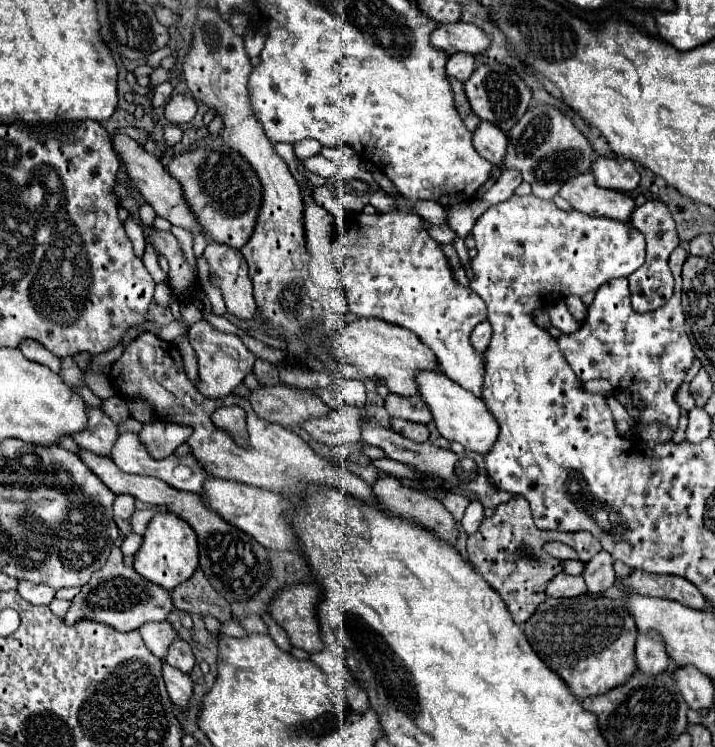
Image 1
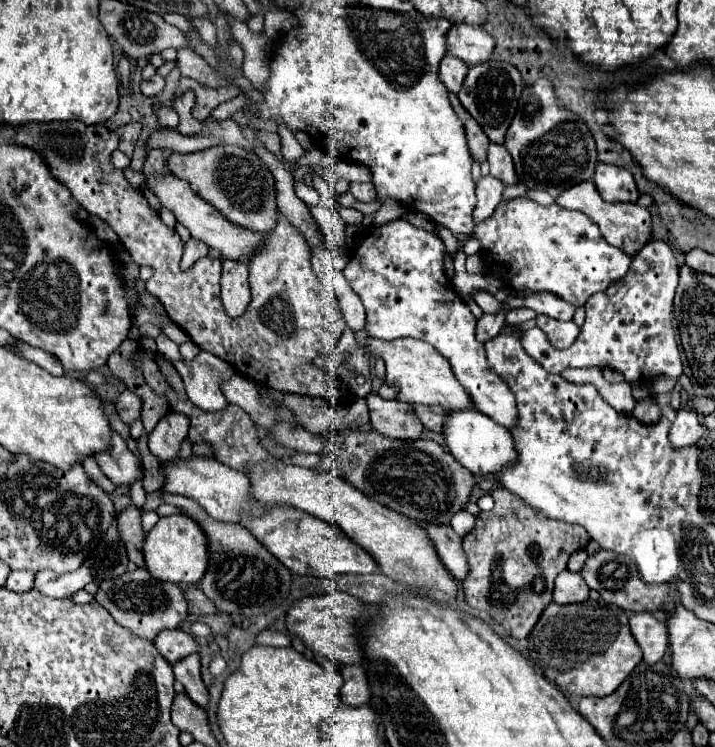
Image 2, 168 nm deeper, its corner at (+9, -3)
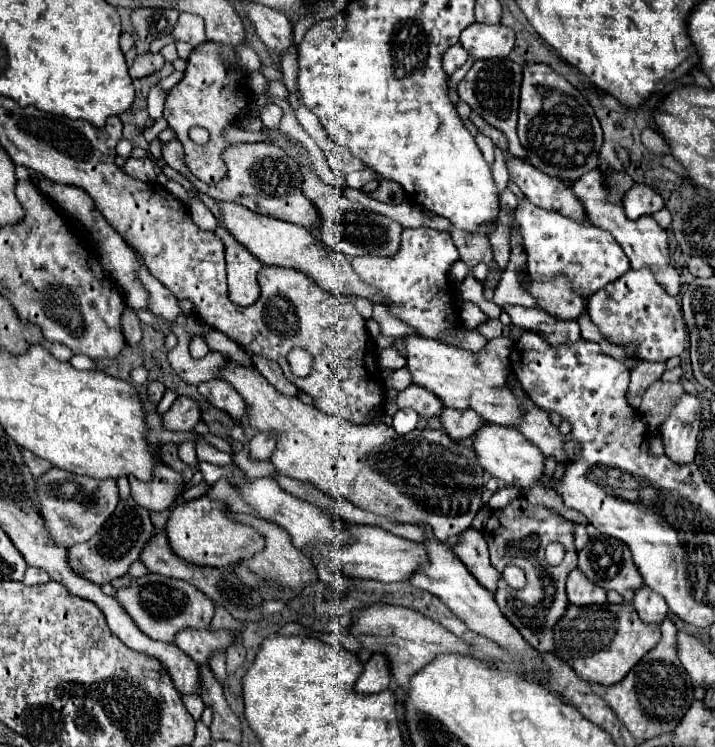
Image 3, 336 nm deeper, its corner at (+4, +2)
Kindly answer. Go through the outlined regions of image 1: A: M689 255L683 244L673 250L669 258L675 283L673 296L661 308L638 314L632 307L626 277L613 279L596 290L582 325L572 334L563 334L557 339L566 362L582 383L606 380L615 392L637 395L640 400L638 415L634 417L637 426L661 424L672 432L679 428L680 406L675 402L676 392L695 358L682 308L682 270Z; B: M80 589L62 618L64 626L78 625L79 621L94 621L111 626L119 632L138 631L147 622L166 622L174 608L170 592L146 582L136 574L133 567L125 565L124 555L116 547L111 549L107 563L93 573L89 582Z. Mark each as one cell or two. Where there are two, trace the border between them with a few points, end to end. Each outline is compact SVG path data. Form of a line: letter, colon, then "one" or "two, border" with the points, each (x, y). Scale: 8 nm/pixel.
A: one
B: one

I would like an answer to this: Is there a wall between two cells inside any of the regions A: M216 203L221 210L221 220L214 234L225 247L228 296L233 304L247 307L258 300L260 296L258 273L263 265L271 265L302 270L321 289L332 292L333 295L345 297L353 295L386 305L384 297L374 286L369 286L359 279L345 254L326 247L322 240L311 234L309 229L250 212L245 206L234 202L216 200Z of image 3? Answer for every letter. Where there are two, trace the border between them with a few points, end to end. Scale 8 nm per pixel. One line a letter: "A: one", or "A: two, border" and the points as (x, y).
A: two, border (220, 225), (241, 244), (263, 264)

